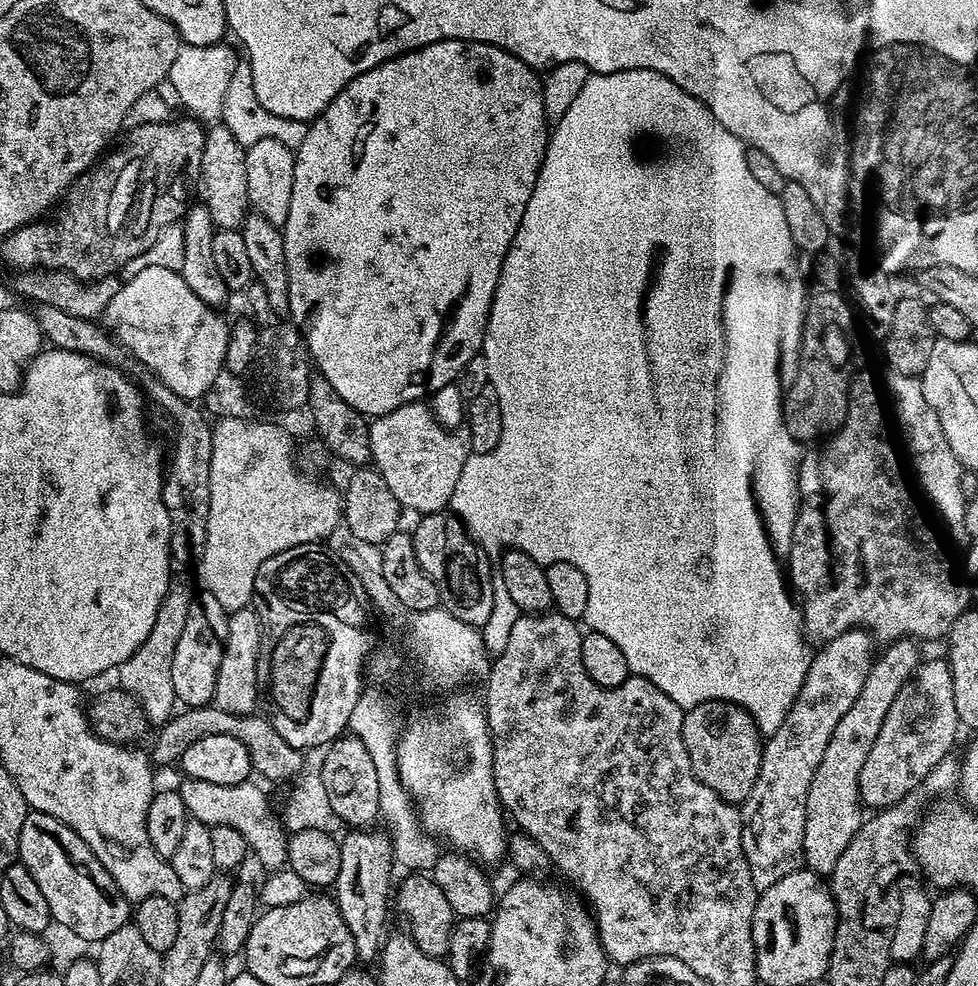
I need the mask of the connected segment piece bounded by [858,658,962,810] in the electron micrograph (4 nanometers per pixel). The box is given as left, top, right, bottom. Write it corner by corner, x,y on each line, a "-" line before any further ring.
925,659
915,674
908,679
906,686
898,690
898,698
890,705
886,719
882,721
882,730
878,730
878,738
874,738
874,746
870,746
870,754
862,766
862,774
858,774
860,787
860,803
868,810
883,810
891,804
897,804
906,794
918,788
921,782
953,751
956,744
956,731
962,725
958,718
958,710
954,710
954,680
950,678
950,666
947,659

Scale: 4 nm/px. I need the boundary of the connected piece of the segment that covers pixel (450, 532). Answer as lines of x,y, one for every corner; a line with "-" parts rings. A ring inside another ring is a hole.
429,512
421,515
416,529
411,529
414,554
422,570
437,587
440,595
439,607
444,608
454,618
472,624
475,628
484,627
486,618
490,618
490,610
494,610
494,602
498,599
498,588
494,583
494,568
488,565
483,556
481,545
477,544
468,534
455,514

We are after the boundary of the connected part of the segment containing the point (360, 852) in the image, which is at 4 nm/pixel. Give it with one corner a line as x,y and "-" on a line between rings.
352,830
347,833
348,837
340,840
342,866
338,866
334,885
334,899
342,914
342,922
346,922
350,938
354,938
354,950
361,961
375,961
384,947
384,919
388,916
388,908
390,912
390,889
393,887
392,842
383,831
376,831

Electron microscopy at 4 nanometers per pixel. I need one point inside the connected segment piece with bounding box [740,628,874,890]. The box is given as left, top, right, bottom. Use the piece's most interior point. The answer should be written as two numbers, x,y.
773,816

